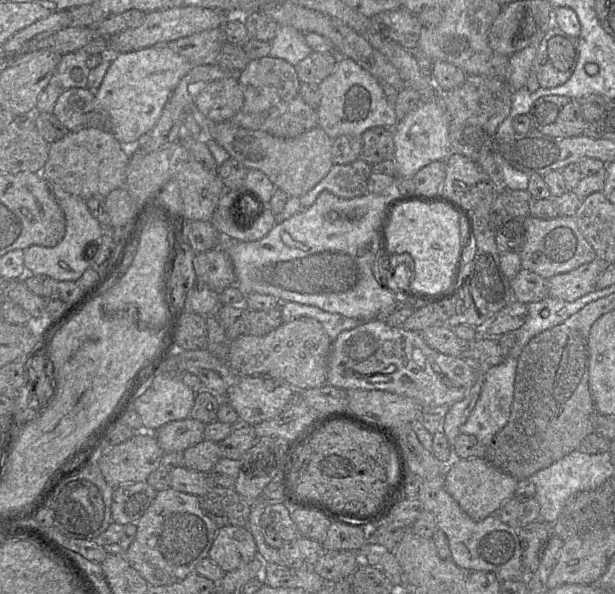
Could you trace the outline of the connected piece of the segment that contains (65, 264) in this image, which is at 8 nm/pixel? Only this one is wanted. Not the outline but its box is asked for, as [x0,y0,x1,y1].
[24,188,105,282]

